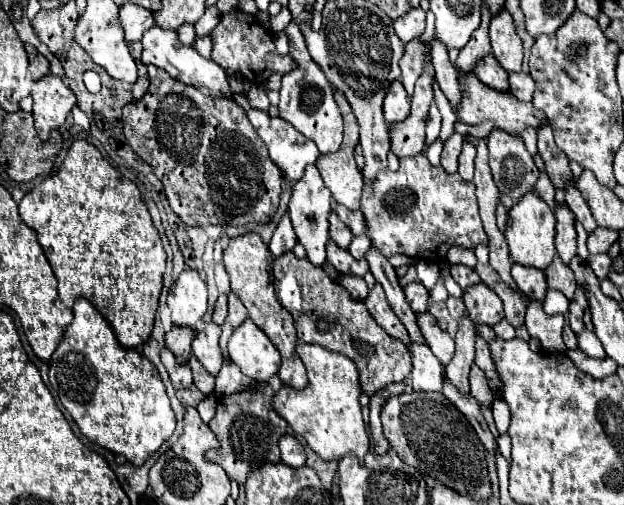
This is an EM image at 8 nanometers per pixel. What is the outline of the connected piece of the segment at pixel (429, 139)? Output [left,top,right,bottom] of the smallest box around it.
[423,102,442,153]

